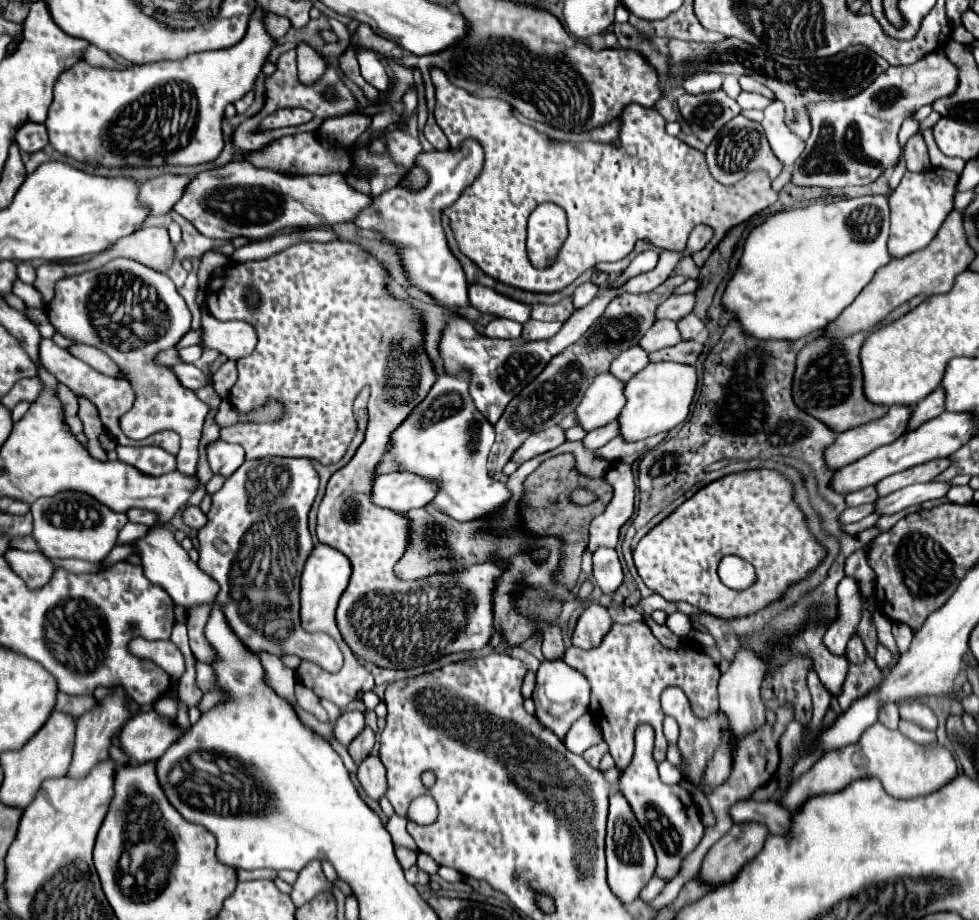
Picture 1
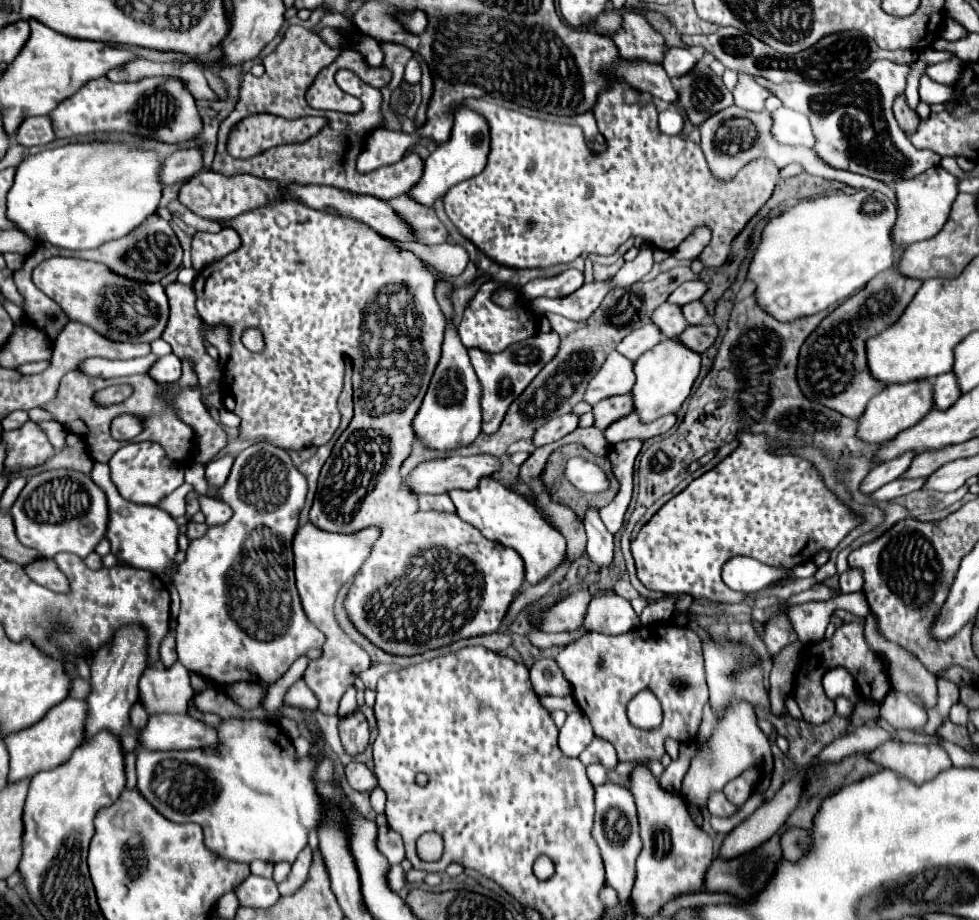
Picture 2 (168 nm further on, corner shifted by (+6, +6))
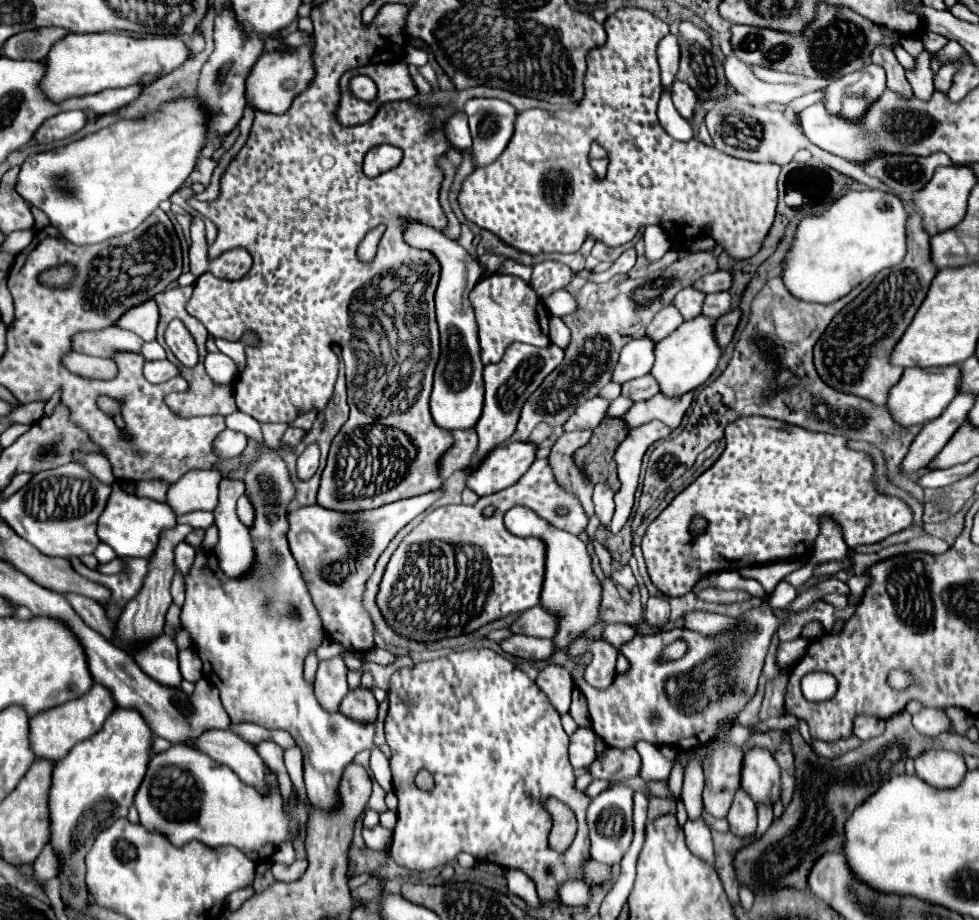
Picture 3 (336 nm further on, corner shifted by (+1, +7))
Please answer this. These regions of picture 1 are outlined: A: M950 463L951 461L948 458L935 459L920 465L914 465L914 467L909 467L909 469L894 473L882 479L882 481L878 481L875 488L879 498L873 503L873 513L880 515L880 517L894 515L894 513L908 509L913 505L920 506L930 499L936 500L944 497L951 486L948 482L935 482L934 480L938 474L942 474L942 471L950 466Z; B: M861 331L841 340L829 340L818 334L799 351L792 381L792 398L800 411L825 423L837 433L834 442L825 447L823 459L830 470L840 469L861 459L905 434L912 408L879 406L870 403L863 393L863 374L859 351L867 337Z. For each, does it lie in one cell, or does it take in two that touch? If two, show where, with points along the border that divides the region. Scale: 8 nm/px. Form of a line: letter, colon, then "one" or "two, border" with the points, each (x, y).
A: two, border (933, 481), (910, 484), (879, 497)
B: two, border (889, 408), (880, 418), (843, 430), (837, 434)

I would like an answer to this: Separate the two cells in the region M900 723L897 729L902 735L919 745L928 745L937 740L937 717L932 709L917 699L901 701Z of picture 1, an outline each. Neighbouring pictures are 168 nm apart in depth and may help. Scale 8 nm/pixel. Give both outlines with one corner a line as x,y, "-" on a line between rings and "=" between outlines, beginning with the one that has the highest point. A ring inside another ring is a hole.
917,699
901,701
899,704
899,716
905,721
911,721
922,729
927,731
936,732
937,730
937,717
932,709
=
900,718
899,727
902,735
911,739
919,745
928,745
937,740
936,732
927,731
926,729
922,729
922,727
911,723
911,721
905,721
905,719

